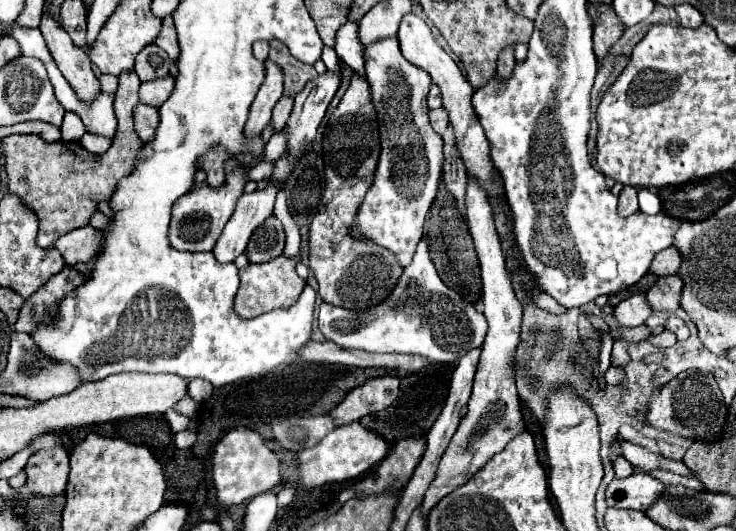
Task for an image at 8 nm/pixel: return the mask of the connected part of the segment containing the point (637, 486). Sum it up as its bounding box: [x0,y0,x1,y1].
[606,474,664,510]

